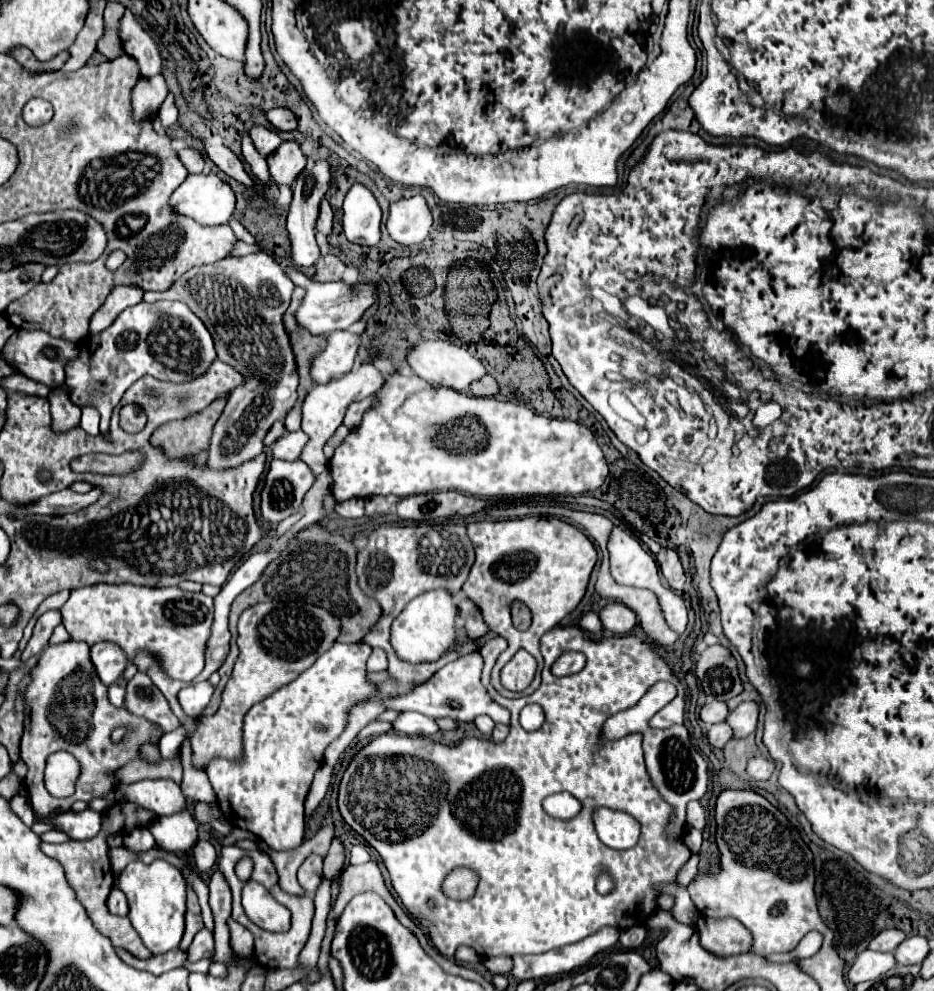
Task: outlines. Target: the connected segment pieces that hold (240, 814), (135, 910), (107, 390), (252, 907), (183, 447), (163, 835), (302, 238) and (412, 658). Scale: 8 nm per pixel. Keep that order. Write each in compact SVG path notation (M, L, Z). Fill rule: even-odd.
M337 642L327 650L321 660L317 660L309 670L305 670L297 680L279 688L269 698L255 704L245 714L243 734L245 734L245 758L241 764L229 764L227 760L215 760L207 768L207 776L217 794L217 804L229 824L249 830L271 850L293 850L303 838L303 802L313 782L315 770L323 764L325 748L341 736L347 726L347 718L353 706L379 698L377 686L367 680L365 662L371 654L367 644L341 644Z
M161 858L153 860L149 866L145 866L141 860L133 860L121 872L117 888L125 892L131 910L129 920L141 936L143 944L153 954L163 954L167 950L178 948L184 933L187 882L173 864Z
M139 302L123 310L117 320L99 334L91 334L79 346L79 358L69 362L67 390L75 404L91 404L101 414L99 434L109 434L109 418L123 392L141 376L151 374L159 380L189 382L201 376L217 358L211 334L205 324L183 302Z
M247 882L243 888L245 914L261 928L271 932L289 930L289 910L273 900L265 886L257 882Z
M225 398L215 400L201 414L195 414L187 420L177 420L177 422L163 424L161 428L157 428L157 432L151 434L149 442L153 446L165 448L165 452L169 456L175 456L175 458L207 450L211 428L217 422L217 418L221 416L221 412L225 408L225 402L227 402Z
M181 810L171 816L157 816L149 826L157 846L165 850L189 850L197 842L197 822L187 812Z
M315 160L311 164L307 164L301 172L301 176L297 176L295 184L293 184L293 202L289 208L289 216L287 216L287 232L289 232L289 240L291 240L291 252L293 252L293 264L307 268L317 264L317 260L321 258L319 246L315 242L315 220L317 220L317 212L319 212L319 202L325 196L325 192L329 190L331 184L331 166L327 160Z
M447 588L429 590L417 598L413 598L405 610L395 618L391 626L391 646L397 656L405 662L435 662L441 654L445 654L457 640L455 620L459 616L459 608L453 602L453 596Z

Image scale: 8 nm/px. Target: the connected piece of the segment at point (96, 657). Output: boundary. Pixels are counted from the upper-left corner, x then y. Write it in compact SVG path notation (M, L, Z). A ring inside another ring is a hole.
M97 642L91 646L91 660L103 684L111 686L125 670L127 656L121 652L119 644L113 642Z

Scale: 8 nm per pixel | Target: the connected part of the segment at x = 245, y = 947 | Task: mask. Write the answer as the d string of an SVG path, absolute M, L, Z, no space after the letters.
M229 918L229 930L231 930L231 948L243 956L251 956L253 952L253 934Z

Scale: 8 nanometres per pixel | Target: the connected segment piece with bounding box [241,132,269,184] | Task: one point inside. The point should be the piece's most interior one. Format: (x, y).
(258, 164)

